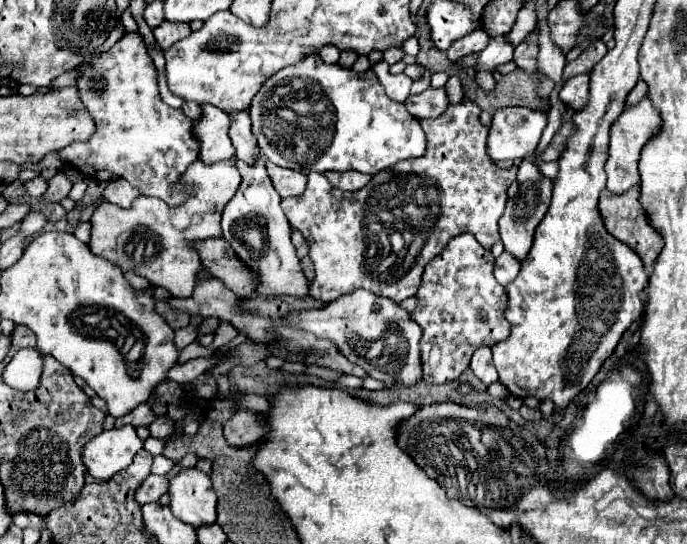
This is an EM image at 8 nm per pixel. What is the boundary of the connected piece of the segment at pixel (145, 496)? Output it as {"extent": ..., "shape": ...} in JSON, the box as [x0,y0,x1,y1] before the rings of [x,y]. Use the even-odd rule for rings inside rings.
{"extent":[136,475,168,505],"shape":[[[150,475],[136,491],[136,501],[142,505],[152,503],[158,501],[166,491],[168,491],[168,479],[162,475]]]}

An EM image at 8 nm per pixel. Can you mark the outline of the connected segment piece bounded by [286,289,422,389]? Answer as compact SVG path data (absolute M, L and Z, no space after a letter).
M358 289L338 301L328 303L324 309L310 309L290 313L286 319L290 325L298 325L314 333L316 337L330 339L338 349L358 363L368 377L384 383L386 389L392 387L412 387L422 381L422 359L420 359L420 337L422 329L414 323L408 311L400 309L394 301L384 297L374 297L364 289Z

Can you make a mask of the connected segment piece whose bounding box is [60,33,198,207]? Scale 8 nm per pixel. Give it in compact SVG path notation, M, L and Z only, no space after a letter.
M126 33L108 53L102 53L88 67L82 69L76 85L84 107L96 121L96 133L86 143L74 143L64 147L60 151L60 157L94 181L110 181L122 177L138 187L140 193L158 197L170 207L178 207L182 201L186 201L188 195L180 187L180 179L186 169L198 159L198 141L194 141L192 135L192 119L186 117L182 109L172 109L160 99L156 69L142 37L138 33Z

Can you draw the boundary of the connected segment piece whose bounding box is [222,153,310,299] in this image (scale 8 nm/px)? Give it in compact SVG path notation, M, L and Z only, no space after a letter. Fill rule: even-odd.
M262 153L254 165L246 165L244 161L238 161L238 169L242 175L242 183L222 213L224 239L234 249L236 257L244 261L248 269L258 273L258 279L260 279L260 285L256 289L258 297L262 299L308 297L310 283L302 271L300 259L290 241L292 227L286 215L282 213L282 207L280 207L282 199L276 193L270 177L266 175Z

